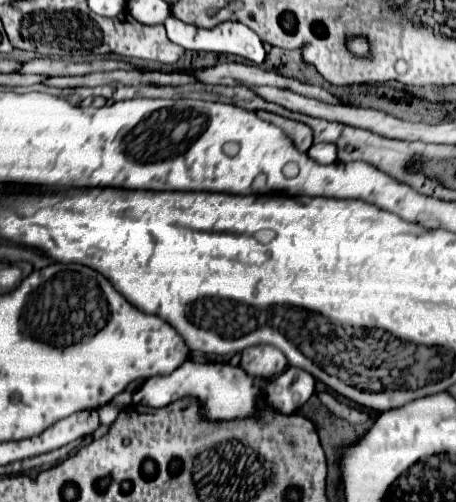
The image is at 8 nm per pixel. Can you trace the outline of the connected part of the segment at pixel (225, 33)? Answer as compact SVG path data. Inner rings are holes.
M169 16L165 20L165 28L167 28L167 36L171 42L183 46L185 50L195 50L195 52L217 52L217 54L235 54L235 56L241 56L241 58L247 58L255 64L261 64L265 60L265 50L263 50L263 44L259 40L259 36L247 28L245 24L241 22L223 22L211 30L205 30L205 28L197 28L193 24L185 24L181 20L177 20L175 16Z

